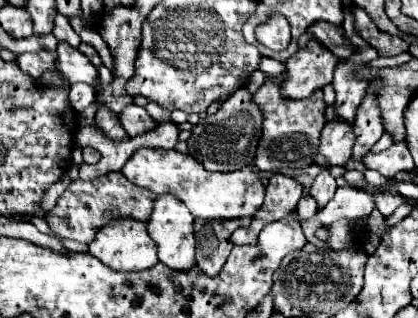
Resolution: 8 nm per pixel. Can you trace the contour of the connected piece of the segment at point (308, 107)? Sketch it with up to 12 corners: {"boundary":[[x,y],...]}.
{"boundary":[[281,79],[253,95],[265,111],[259,171],[313,165],[327,103],[281,97]]}

